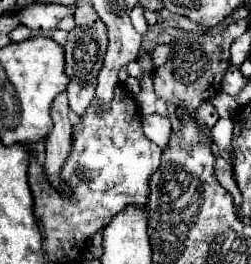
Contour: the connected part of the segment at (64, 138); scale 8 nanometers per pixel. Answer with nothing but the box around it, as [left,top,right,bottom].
[45,93,73,199]

